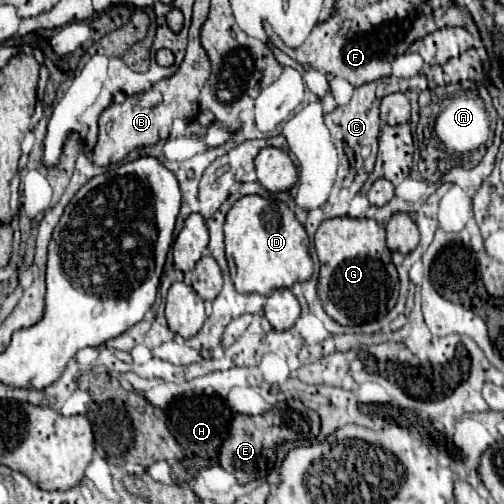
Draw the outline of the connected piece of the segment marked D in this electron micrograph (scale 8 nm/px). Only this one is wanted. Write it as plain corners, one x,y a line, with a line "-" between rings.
257,194
239,198
225,220
225,252
237,292
257,292
269,296
277,288
291,288
295,282
311,278
313,260
305,228
295,220
293,210
279,200

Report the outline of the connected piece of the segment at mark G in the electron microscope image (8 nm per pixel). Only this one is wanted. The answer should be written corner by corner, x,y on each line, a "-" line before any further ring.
331,218
315,232
321,262
317,294
325,312
339,324
363,324
383,318
397,302
399,278
385,244
385,228
369,218

